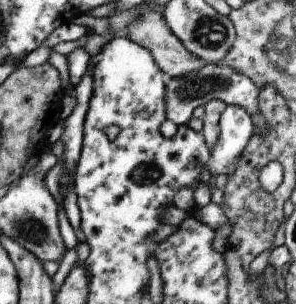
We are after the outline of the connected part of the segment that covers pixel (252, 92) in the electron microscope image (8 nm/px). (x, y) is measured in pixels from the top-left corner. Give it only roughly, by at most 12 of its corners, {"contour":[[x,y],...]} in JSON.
{"contour":[[207,63],[167,79],[167,119],[188,124],[214,99],[242,105],[267,137],[259,86],[231,66]]}

